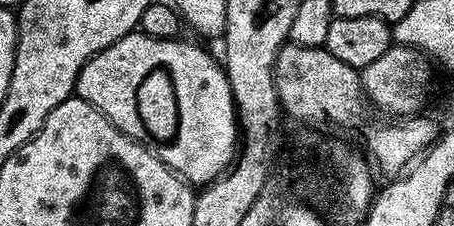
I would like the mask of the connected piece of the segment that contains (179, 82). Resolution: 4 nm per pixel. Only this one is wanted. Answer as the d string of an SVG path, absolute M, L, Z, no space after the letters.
M134 32L123 36L118 42L106 48L106 50L99 51L99 53L94 54L92 58L88 58L85 61L85 66L77 77L75 94L76 97L84 98L92 106L96 106L106 118L110 118L127 136L131 136L137 142L142 142L144 146L148 146L157 155L159 161L165 163L170 170L176 170L190 184L198 184L197 182L201 182L200 184L208 184L213 182L220 174L224 174L233 165L233 159L238 153L239 115L237 113L237 105L233 103L233 93L231 92L229 77L225 74L225 67L218 59L216 62L203 47L196 46L193 42L184 42L181 36L156 38L144 32Z

